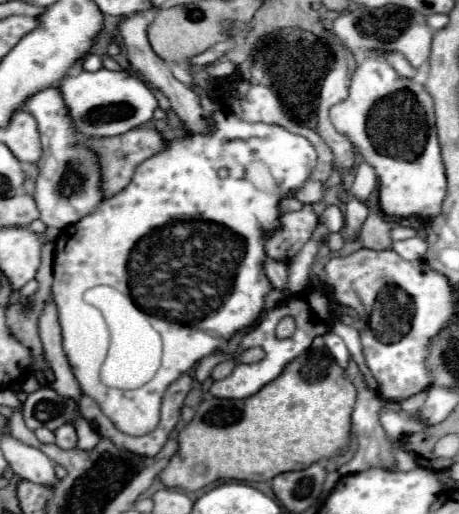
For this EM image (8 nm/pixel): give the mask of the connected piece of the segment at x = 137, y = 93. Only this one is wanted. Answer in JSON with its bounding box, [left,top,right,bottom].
[59,69,159,137]

